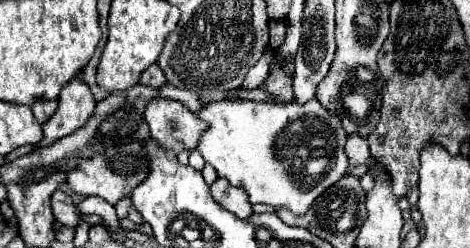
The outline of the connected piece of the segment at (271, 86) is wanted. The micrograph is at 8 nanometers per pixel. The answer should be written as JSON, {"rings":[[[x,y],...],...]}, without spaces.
{"rings":[[[277,69],[277,71],[271,71],[265,85],[263,85],[271,95],[275,95],[279,101],[293,101],[293,93],[291,93],[291,77]]]}

